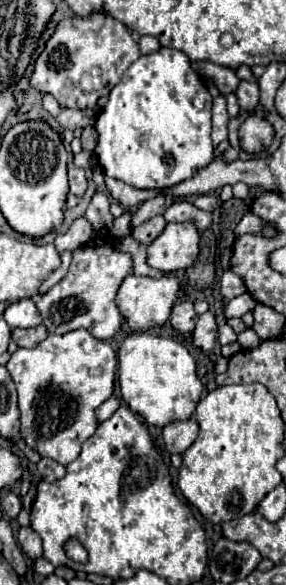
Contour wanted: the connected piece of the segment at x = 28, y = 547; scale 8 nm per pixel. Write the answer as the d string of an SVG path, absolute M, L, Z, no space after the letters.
M21 528L17 540L19 540L21 550L23 550L31 560L41 558L41 554L43 554L43 550L41 550L41 538L39 538L31 528Z

